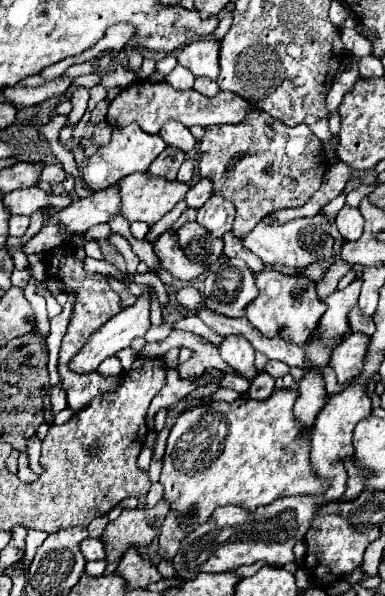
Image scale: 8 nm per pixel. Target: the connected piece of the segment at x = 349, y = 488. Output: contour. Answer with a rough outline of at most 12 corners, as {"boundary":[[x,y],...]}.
{"boundary":[[346,462],[348,484],[340,500],[354,500],[364,490],[364,474]]}

